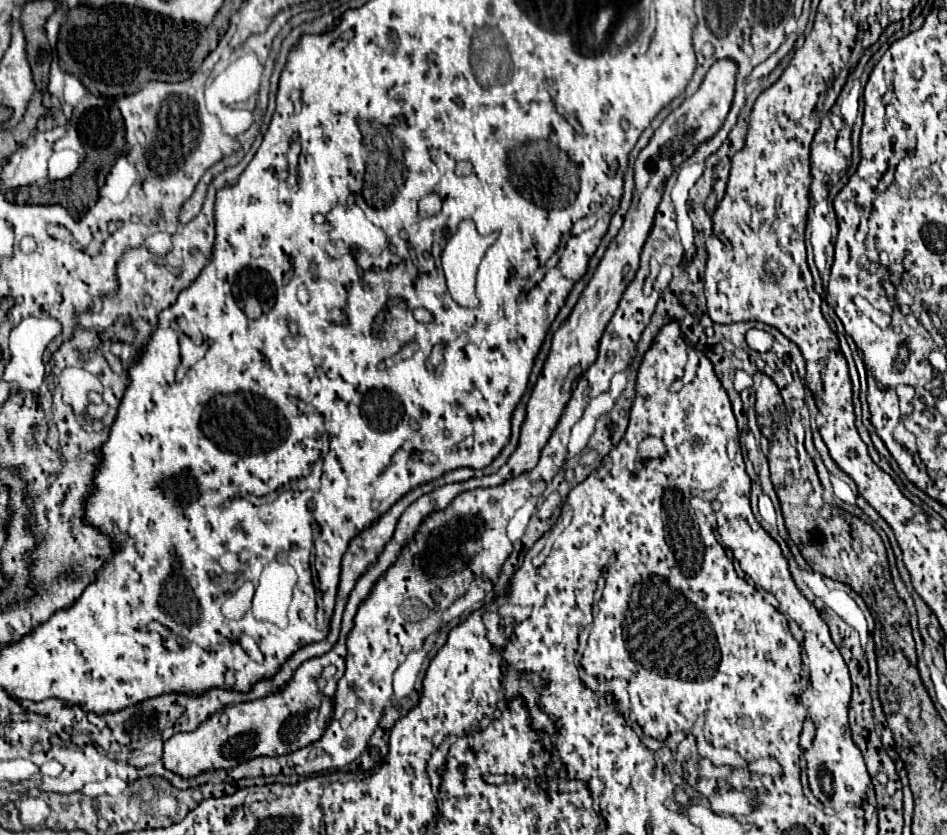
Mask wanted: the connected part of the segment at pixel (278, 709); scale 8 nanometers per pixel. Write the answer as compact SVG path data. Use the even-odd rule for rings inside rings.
M394 533L392 539L386 543L384 551L380 553L380 559L376 559L376 563L372 567L368 567L368 571L364 575L360 575L354 589L350 591L350 599L348 599L346 609L344 609L344 619L342 619L342 629L340 629L338 643L326 655L304 661L294 671L292 679L278 693L266 695L264 699L254 699L254 701L248 701L248 703L236 703L236 705L222 707L220 711L210 715L196 731L172 735L164 743L164 765L166 765L166 769L170 769L170 771L174 771L182 777L194 777L202 771L236 767L242 761L254 759L258 755L286 755L286 753L298 751L298 749L318 741L324 735L324 731L328 727L326 721L330 721L330 715L332 715L332 713L328 713L324 717L324 725L322 725L320 723L320 713L322 713L320 707L322 707L322 703L326 703L326 701L330 703L334 699L336 683L338 683L340 673L342 673L342 653L346 651L346 635L352 629L352 619L356 615L356 609L368 597L372 585L396 561L398 551L402 549L404 541L410 541L412 537L414 537L414 533ZM328 665L336 665L338 673L332 679L328 679L326 685L320 689L316 679L320 677L320 673Z

